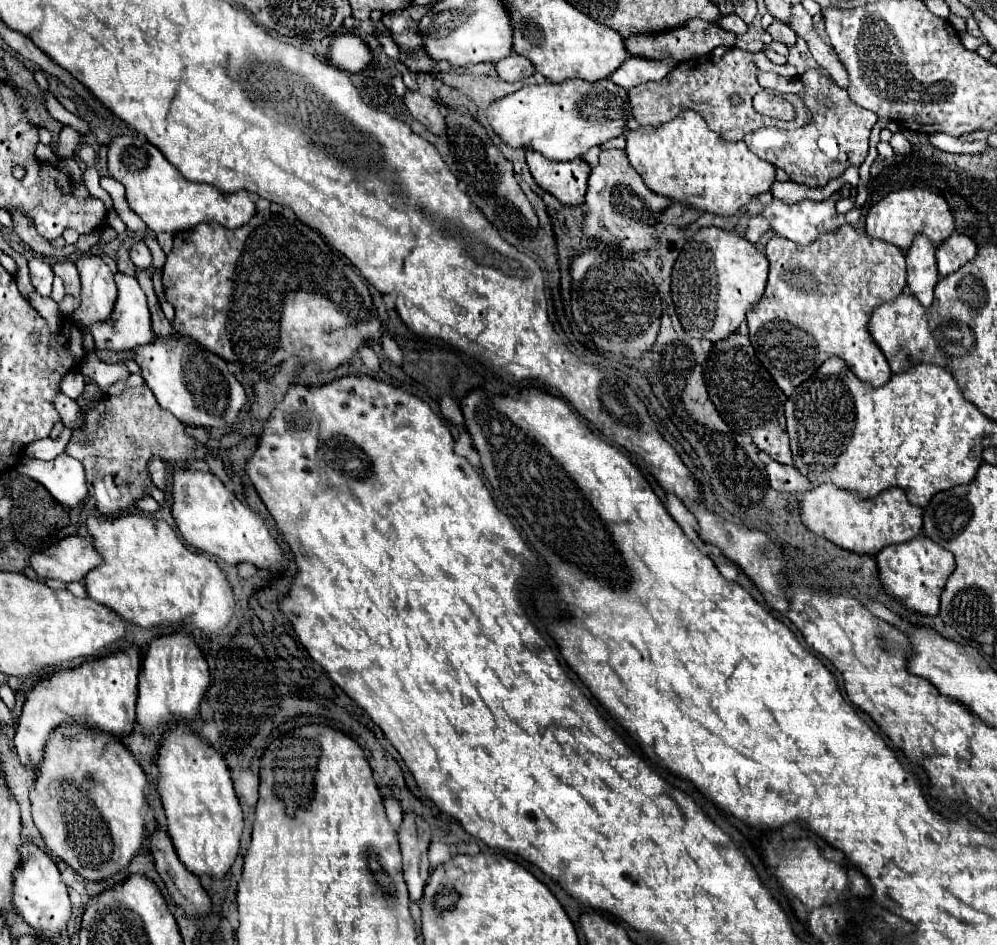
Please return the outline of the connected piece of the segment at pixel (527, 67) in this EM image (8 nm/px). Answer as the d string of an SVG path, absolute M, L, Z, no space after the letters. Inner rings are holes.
M511 53L509 57L501 59L497 65L497 73L503 81L507 83L515 83L515 81L521 81L521 79L527 79L535 73L535 67L533 63L523 57L523 55L517 55L517 53Z

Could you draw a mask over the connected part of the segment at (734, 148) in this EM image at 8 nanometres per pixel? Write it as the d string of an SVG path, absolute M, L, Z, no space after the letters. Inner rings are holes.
M683 111L677 119L661 125L653 133L627 131L625 153L645 185L679 201L691 209L713 215L739 215L743 207L761 193L769 193L775 183L775 167L753 155L743 141L727 143L713 133L695 111Z

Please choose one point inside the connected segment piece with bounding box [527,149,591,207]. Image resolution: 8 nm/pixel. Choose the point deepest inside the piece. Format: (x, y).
(567, 181)

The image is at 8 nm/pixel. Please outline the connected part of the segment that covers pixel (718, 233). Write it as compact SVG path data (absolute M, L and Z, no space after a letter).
M703 227L681 249L675 267L671 295L677 317L695 339L721 341L745 321L747 311L761 299L767 283L769 261L745 237L719 227Z

